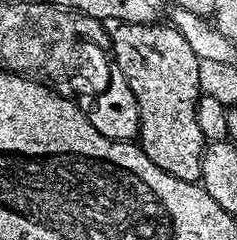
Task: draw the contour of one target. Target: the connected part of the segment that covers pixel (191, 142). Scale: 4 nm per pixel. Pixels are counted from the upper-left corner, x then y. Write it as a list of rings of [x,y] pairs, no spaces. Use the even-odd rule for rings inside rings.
[[[166,22],[152,24],[119,23],[112,36],[112,60],[119,70],[128,78],[132,94],[136,94],[136,106],[140,110],[140,130],[137,143],[144,154],[172,178],[197,185],[202,179],[202,154],[204,141],[200,134],[200,125],[196,123],[196,106],[198,105],[200,86],[199,58],[188,46],[187,39]]]

